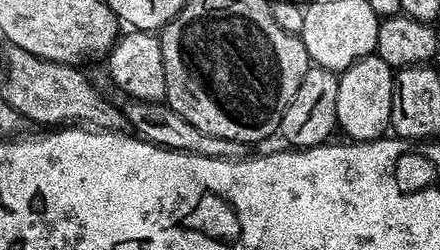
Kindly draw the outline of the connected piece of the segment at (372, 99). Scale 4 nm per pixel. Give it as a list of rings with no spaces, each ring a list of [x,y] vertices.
[[[377,53],[361,58],[341,71],[336,92],[337,129],[343,130],[347,134],[345,137],[351,142],[375,142],[377,138],[383,137],[391,129],[395,85],[395,71]]]

